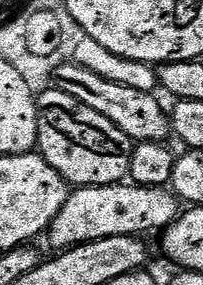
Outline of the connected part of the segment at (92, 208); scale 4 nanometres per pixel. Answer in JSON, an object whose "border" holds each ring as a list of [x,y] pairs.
{"border":[[[120,183],[118,185],[85,185],[76,188],[61,207],[57,219],[53,219],[50,229],[47,230],[46,240],[51,240],[55,251],[74,249],[77,245],[84,245],[97,239],[110,237],[137,237],[142,238],[143,233],[155,233],[165,230],[179,218],[181,202],[170,188],[157,186],[141,186],[134,183]]]}

